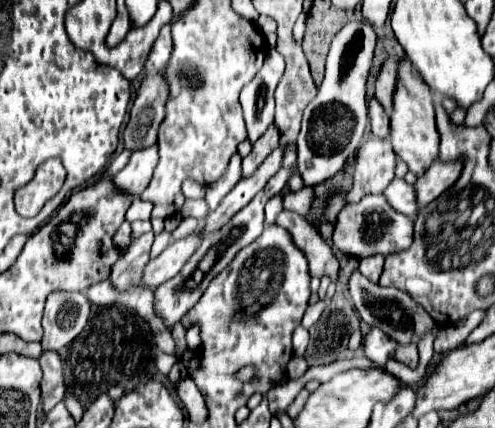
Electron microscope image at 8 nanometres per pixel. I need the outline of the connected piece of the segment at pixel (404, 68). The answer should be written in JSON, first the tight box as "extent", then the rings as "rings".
{"extent":[389,57,439,177],"rings":[[[405,57],[399,59],[397,73],[399,75],[397,75],[397,85],[395,85],[395,93],[393,93],[393,109],[389,115],[391,145],[393,145],[393,151],[397,153],[397,157],[407,163],[409,171],[413,171],[419,177],[437,159],[437,151],[439,151],[439,133],[435,127],[431,91],[425,85],[425,81],[421,81],[417,77],[417,73],[413,73],[413,65],[409,65],[409,61]]]}

